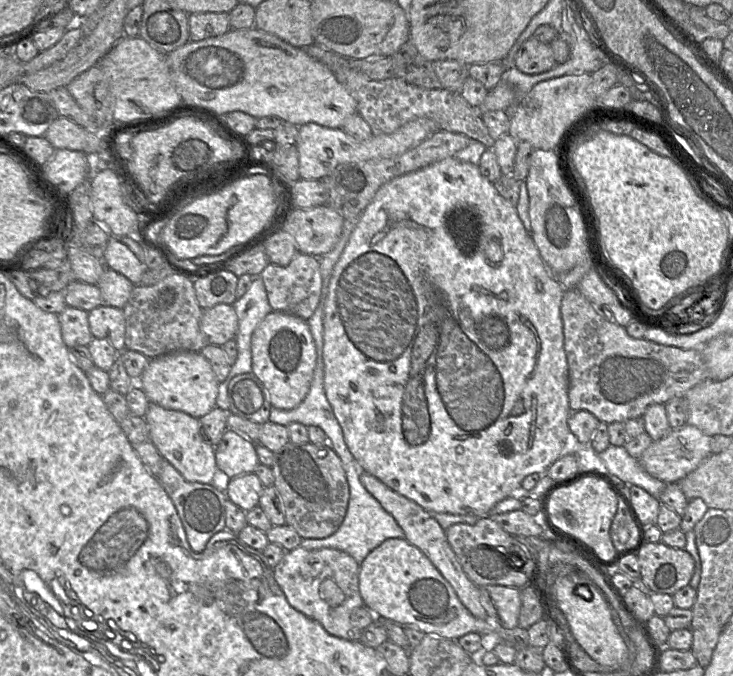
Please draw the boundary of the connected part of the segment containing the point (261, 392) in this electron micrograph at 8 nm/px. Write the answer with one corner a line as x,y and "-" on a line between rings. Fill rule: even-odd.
252,373
235,376
228,385
229,413
262,425
269,421
269,392

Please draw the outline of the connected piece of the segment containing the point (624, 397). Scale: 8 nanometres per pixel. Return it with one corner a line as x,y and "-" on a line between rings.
565,289
561,303
561,317
564,334
564,350
568,367
568,398
572,411
587,410
591,412
600,422
610,424
612,422
625,422
628,419
643,416
648,406
655,403
665,404
673,397
683,397
693,386
708,379
708,368
703,360
702,354
698,349
682,349
675,346
666,346
647,339
635,339
628,335
625,327
609,321
601,315
595,307
583,297
576,289

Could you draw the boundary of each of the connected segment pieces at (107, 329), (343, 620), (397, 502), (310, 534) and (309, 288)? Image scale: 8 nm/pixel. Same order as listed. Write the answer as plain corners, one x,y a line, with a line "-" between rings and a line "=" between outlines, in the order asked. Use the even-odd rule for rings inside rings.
102,304
88,312
88,322
94,338
107,339
118,352
126,349
123,309
=
298,546
284,553
281,561
273,569
273,576
294,609
319,622
331,635
359,641
361,630
353,626
350,620
352,610
364,606
359,592
359,566
352,556
340,550
331,548
306,550
-
325,579
334,581
344,593
345,599
340,605
330,606
321,598
319,587
=
360,472
360,482
365,489
381,504
395,519
404,532
404,538
418,548
450,583
459,600
479,619
487,619
488,615
480,600
479,587
475,585
464,572
456,554
450,546
445,530
432,515
412,500
396,493
376,477
366,472
=
289,441
274,453
271,466
274,475
273,487
279,494
285,517
285,524
294,529
302,539
324,539
334,534
346,515
349,501
349,485
341,460
326,444
294,444
=
297,253
287,266
269,263
262,271
262,279
272,311
291,314
308,320
316,310
321,293
322,277
319,259
312,255

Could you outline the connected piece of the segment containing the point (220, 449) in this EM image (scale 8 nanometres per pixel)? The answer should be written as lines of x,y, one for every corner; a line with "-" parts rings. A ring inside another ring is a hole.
229,428
215,446
215,459
222,482
253,473
259,465
256,444

